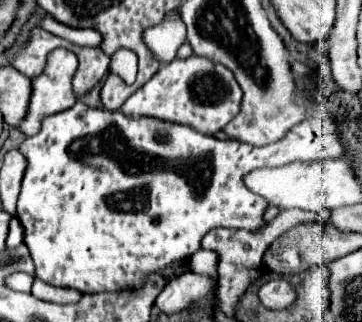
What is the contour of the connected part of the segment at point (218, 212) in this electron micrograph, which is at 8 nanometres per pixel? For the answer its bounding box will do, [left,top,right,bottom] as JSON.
[16,101,346,293]

